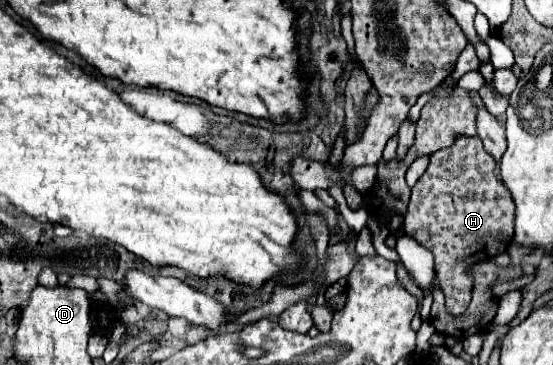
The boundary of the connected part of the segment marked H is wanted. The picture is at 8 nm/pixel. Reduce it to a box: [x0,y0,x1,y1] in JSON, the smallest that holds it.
[403,136,515,316]

